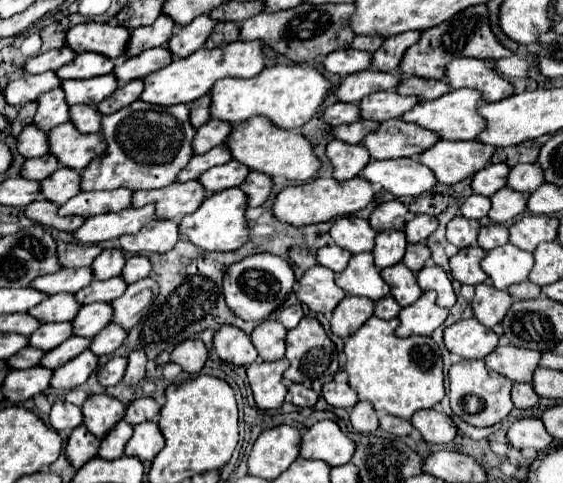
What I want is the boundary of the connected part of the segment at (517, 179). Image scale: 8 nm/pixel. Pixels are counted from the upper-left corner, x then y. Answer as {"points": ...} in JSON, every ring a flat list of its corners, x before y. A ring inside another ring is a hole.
{"points":[[537,163,515,165,509,173,509,179,507,179,507,185,515,191,521,191,521,193,533,193,543,183,545,183,543,169]]}

